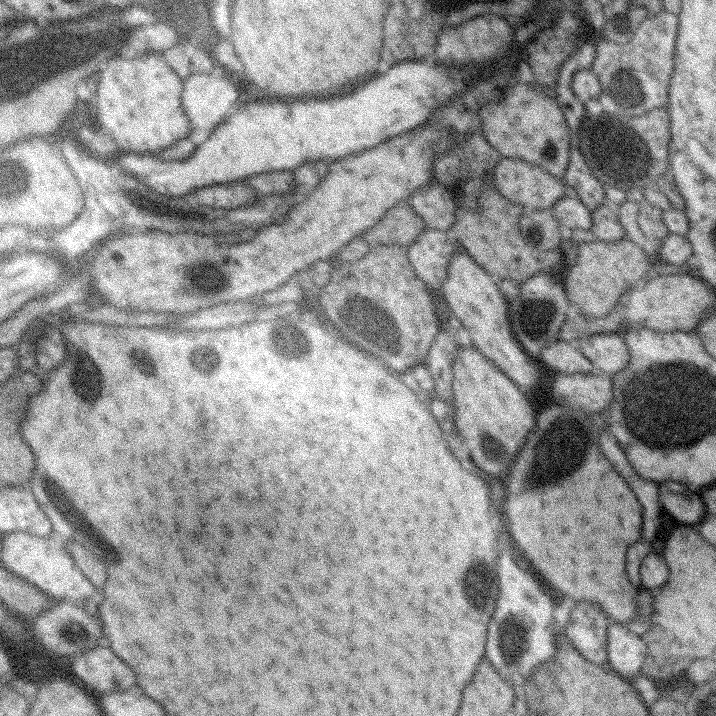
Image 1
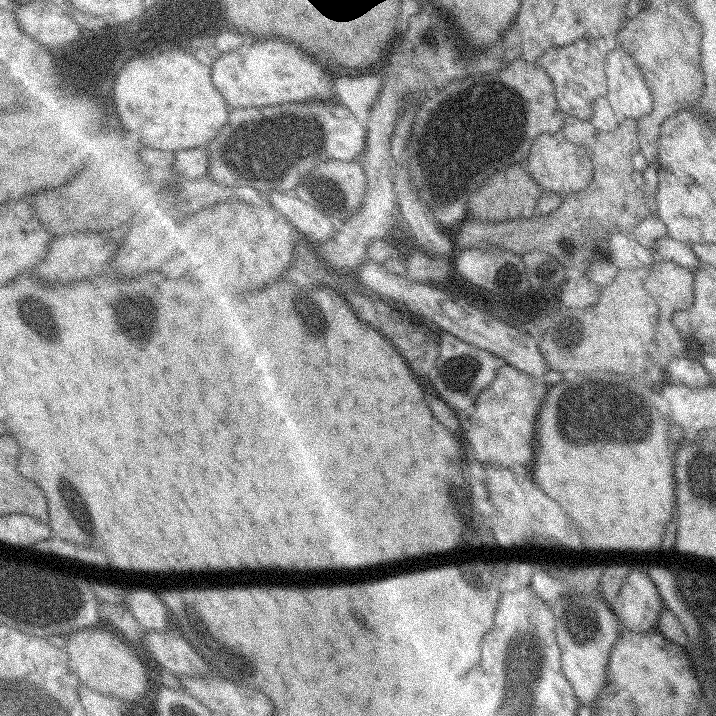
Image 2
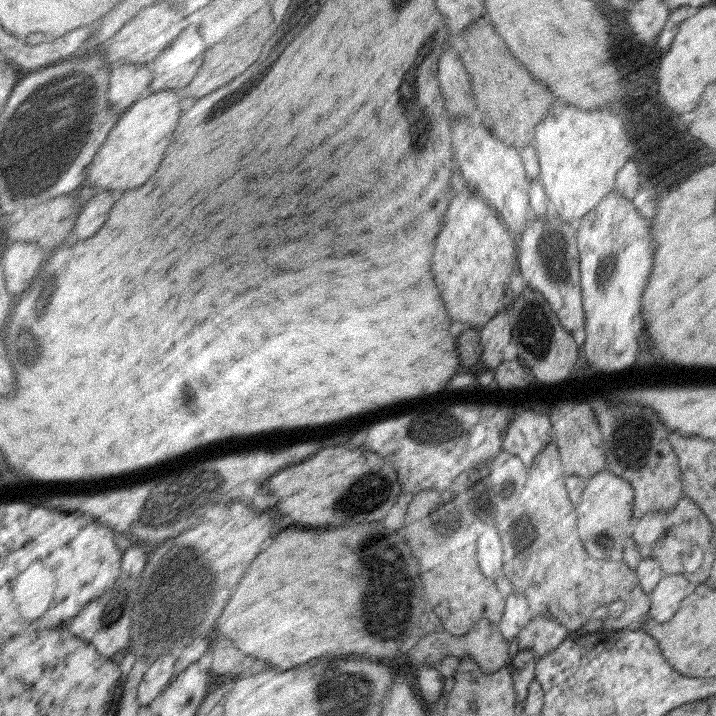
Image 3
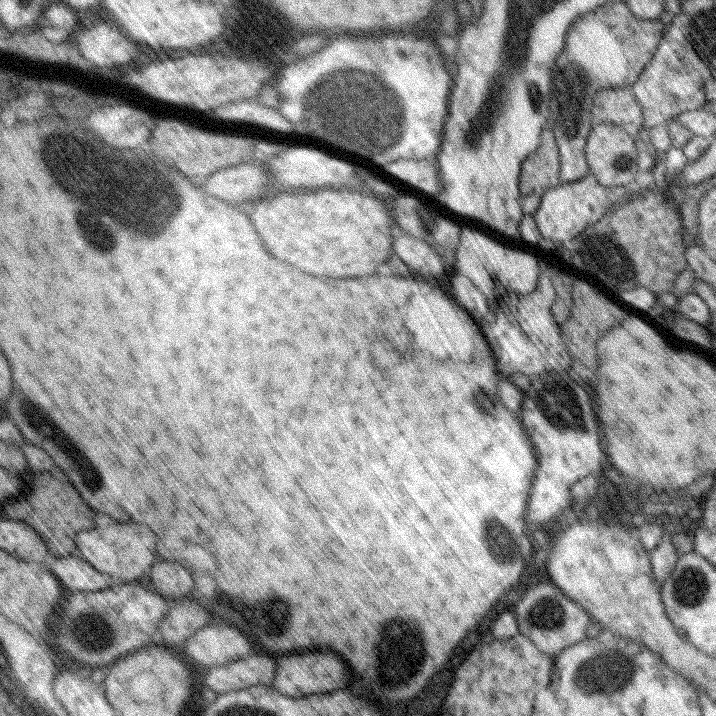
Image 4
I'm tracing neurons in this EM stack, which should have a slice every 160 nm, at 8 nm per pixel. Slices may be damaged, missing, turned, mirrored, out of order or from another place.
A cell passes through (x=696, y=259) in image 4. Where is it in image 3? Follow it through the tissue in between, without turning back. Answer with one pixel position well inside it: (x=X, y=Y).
(x=540, y=637)

